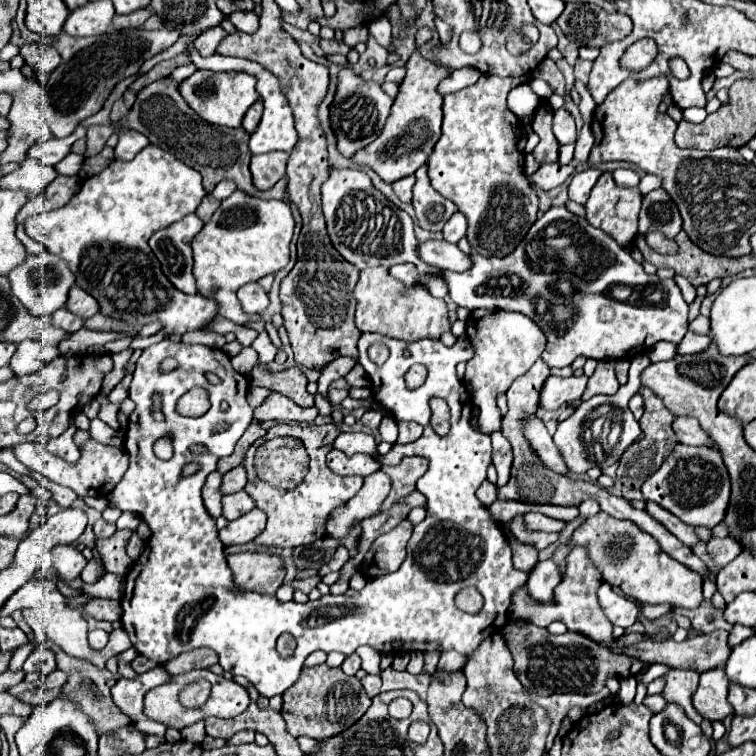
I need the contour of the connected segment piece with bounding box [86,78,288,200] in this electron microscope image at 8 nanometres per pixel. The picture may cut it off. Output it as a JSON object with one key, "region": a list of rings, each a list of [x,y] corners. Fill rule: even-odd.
{"region":[[[162,78],[152,82],[150,86],[142,88],[136,96],[134,106],[130,108],[130,112],[120,118],[116,124],[112,126],[90,126],[88,134],[86,134],[86,142],[88,142],[88,152],[86,156],[94,156],[98,154],[104,146],[106,140],[110,138],[110,134],[114,134],[118,128],[122,130],[136,130],[140,134],[144,134],[150,144],[156,144],[168,152],[172,152],[178,160],[182,160],[184,164],[188,164],[190,168],[194,168],[196,172],[202,174],[204,180],[204,190],[210,194],[212,188],[220,182],[220,180],[234,180],[238,190],[256,196],[256,198],[284,198],[286,196],[286,184],[288,180],[280,180],[274,188],[262,192],[252,184],[252,176],[248,170],[252,152],[248,150],[248,140],[250,134],[244,132],[244,128],[224,128],[224,126],[214,126],[208,124],[206,120],[202,120],[188,104],[186,100],[180,96],[178,90],[178,82],[172,78]]]}

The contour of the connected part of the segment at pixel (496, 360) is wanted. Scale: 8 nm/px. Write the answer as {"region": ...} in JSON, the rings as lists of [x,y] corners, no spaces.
{"region":[[[504,310],[472,312],[466,322],[466,336],[470,336],[476,354],[466,364],[464,386],[472,392],[474,404],[478,406],[478,430],[482,434],[492,434],[500,430],[502,420],[502,414],[496,406],[496,396],[504,394],[510,384],[528,372],[528,368],[540,358],[546,348],[546,336],[528,316]]]}

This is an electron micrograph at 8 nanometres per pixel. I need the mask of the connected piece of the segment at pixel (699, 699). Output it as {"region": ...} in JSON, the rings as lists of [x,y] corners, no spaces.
{"region":[[[722,668],[700,674],[700,684],[694,694],[694,708],[702,714],[704,720],[716,722],[734,714],[734,708],[726,700],[728,684],[730,680],[724,676]]]}

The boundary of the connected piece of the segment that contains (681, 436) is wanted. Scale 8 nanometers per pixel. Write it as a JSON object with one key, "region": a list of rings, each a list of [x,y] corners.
{"region":[[[680,416],[674,420],[674,432],[678,436],[678,440],[682,444],[690,444],[690,446],[706,446],[706,448],[714,448],[710,436],[700,428],[698,420],[688,418],[688,416]]]}

